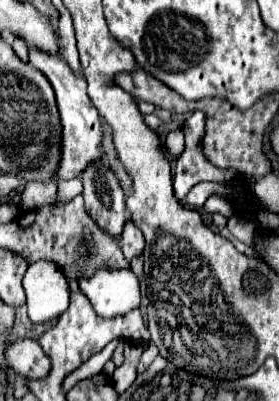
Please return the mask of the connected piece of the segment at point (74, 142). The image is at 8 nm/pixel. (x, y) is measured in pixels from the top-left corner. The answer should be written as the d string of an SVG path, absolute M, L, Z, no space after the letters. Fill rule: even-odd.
M33 48L29 50L29 60L37 70L41 70L47 76L47 80L55 88L55 96L57 96L57 106L59 106L61 124L63 124L63 156L61 156L57 174L61 178L79 176L89 162L101 160L101 122L99 122L97 108L89 100L85 78L75 76L75 72L69 68L69 64L65 60L39 52L39 50L33 50Z

